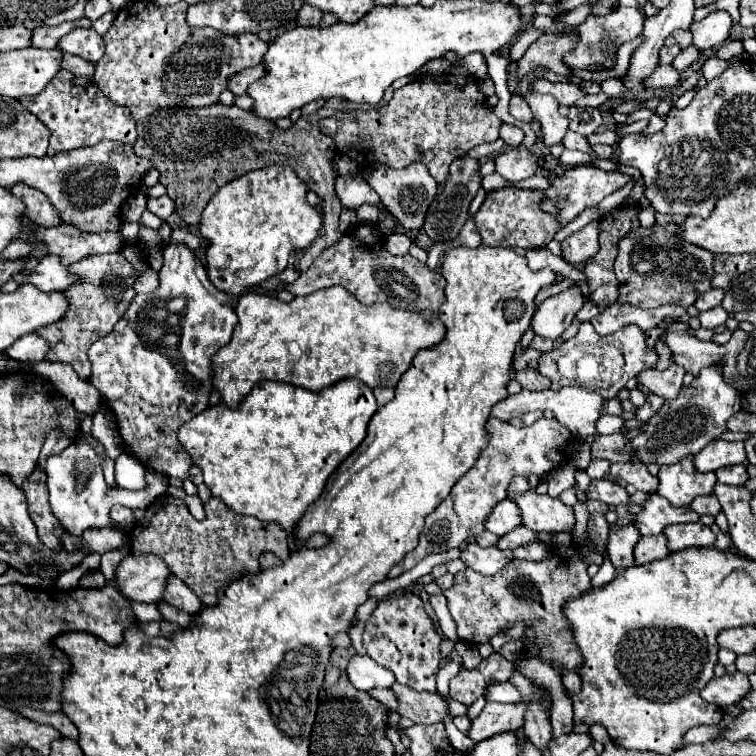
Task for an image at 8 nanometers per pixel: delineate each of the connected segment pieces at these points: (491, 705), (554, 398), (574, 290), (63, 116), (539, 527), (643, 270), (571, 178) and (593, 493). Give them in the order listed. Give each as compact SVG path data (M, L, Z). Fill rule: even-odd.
M487 702L481 714L471 722L467 736L477 744L501 732L517 732L523 724L523 704L501 704L501 702Z
M565 386L561 390L541 390L541 392L529 392L529 390L521 390L519 394L515 396L507 396L505 400L497 402L493 408L491 408L491 416L507 422L511 418L519 418L527 412L533 412L533 410L551 410L553 416L571 430L571 434L579 436L579 438L585 438L589 434L595 432L595 422L597 418L601 416L601 408L603 408L603 398L595 392L589 392L585 388L577 388L577 386Z
M573 284L567 290L547 298L539 306L539 310L535 312L535 316L531 320L531 328L535 330L535 334L539 334L543 338L557 340L567 330L567 326L575 318L575 312L583 304L585 304L585 298L581 294L581 288L577 284Z
M59 70L55 78L47 84L47 88L43 88L43 92L19 100L25 110L35 114L51 130L47 156L55 156L59 152L67 152L81 146L93 146L105 138L119 140L123 144L133 144L137 138L137 128L131 112L125 106L117 106L115 102L111 102L95 84L67 88L67 80L73 78L73 72ZM67 142L71 146L67 146Z
M533 490L511 494L511 500L521 510L521 524L533 532L567 532L575 526L573 508L561 504L549 494L537 494Z
M665 224L653 228L633 228L621 242L615 260L615 274L619 278L619 298L621 304L631 304L639 308L657 308L665 304L679 304L689 308L699 294L711 288L713 276L713 256L683 244L679 240L679 226Z
M575 166L565 170L561 176L557 176L551 186L547 190L543 190L545 198L539 204L539 208L543 212L555 214L559 226L567 226L571 220L575 220L585 208L593 208L597 206L605 196L613 194L615 190L623 188L627 182L631 180L631 176L621 174L621 172L603 172L597 166Z
M591 480L589 488L587 488L587 498L589 500L601 500L609 506L617 506L617 504L625 504L629 508L631 518L635 520L635 512L639 512L637 504L629 504L629 494L625 492L625 488L621 488L619 484L615 484L613 480Z

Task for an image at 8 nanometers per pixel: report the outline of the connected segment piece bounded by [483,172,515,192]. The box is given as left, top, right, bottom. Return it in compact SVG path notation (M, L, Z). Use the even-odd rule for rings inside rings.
M497 172L487 174L487 176L483 178L483 188L485 188L487 192L497 190L497 188L507 188L507 186L515 186L515 184L509 184L509 182L507 182L505 178L501 178Z

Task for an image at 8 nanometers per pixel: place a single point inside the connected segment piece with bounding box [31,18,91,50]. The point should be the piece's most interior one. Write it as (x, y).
(45, 37)

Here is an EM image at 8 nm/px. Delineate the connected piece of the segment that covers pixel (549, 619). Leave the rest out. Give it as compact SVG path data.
M589 514L587 540L555 546L551 548L553 556L541 562L511 560L509 566L505 566L495 576L481 576L471 568L457 572L455 584L449 590L443 590L443 594L447 598L449 612L457 624L459 640L469 644L485 644L489 642L491 636L497 634L497 630L507 628L511 622L523 620L527 624L533 624L525 640L535 640L539 644L541 658L549 660L559 672L561 668L577 672L583 658L575 648L569 622L563 616L563 602L591 590L587 564L583 562L583 556L589 554L591 550L603 552L607 548L607 534L609 534L609 524L605 516Z

